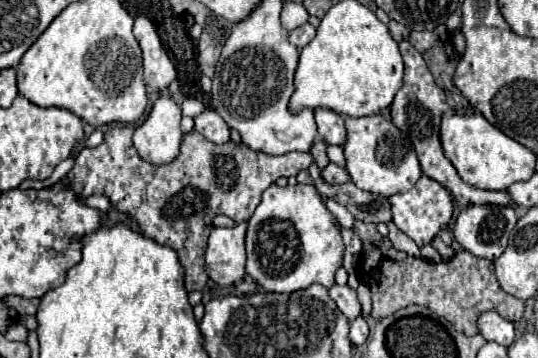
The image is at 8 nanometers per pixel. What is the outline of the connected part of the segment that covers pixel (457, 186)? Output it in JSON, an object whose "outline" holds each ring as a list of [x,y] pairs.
{"outline":[[[403,40],[399,44],[399,48],[401,48],[403,62],[405,62],[405,76],[403,76],[403,86],[391,104],[391,116],[393,116],[393,124],[399,130],[409,132],[411,142],[415,146],[415,152],[419,156],[423,174],[437,180],[447,190],[451,190],[453,198],[461,206],[467,206],[467,204],[511,204],[511,200],[507,200],[507,192],[487,192],[487,190],[477,190],[477,188],[465,184],[459,178],[459,174],[455,172],[453,164],[443,156],[443,148],[439,144],[439,120],[443,114],[453,112],[453,110],[447,106],[445,94],[441,88],[437,88],[437,84],[435,84],[429,68],[425,66],[421,54],[407,40]]]}

